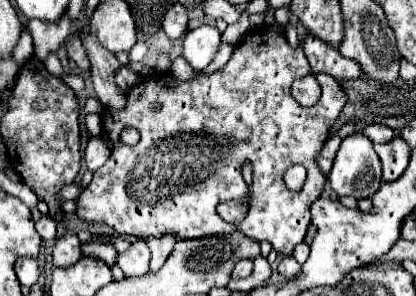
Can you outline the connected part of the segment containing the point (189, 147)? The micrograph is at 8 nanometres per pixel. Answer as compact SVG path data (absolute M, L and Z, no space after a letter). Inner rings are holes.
M254 26L254 28L250 28L248 34L240 40L240 46L234 48L230 60L228 60L220 70L216 70L216 72L212 72L212 74L198 72L198 74L196 74L194 78L190 78L190 80L176 80L170 72L164 72L164 74L158 72L158 74L148 76L148 78L142 80L138 86L132 86L132 88L126 92L126 106L124 106L122 110L104 108L104 112L102 112L102 128L104 128L106 136L110 138L110 142L114 144L114 148L112 148L112 154L110 154L108 162L106 162L102 168L98 168L98 170L94 172L92 182L90 182L90 184L84 188L84 192L80 194L76 214L78 214L82 220L88 220L88 222L104 222L104 224L112 226L116 232L120 232L122 236L128 234L128 236L140 236L140 238L164 236L164 234L172 234L172 236L176 236L176 238L202 238L202 236L210 236L210 234L228 234L230 230L242 230L248 238L254 238L254 240L258 240L258 242L266 240L266 242L270 242L270 244L274 246L276 252L280 252L282 256L290 256L290 254L294 252L294 246L300 244L300 242L304 240L304 236L306 236L306 230L308 230L308 224L310 224L310 206L312 206L312 202L314 202L316 198L320 198L320 192L322 192L324 182L326 182L324 174L322 174L320 168L318 168L316 156L320 154L320 150L322 150L322 146L324 146L328 134L330 134L332 124L336 122L336 118L338 118L342 106L346 104L346 94L342 92L342 86L338 84L336 78L330 78L330 76L326 76L326 74L314 74L316 80L318 80L318 84L320 84L320 88L322 88L322 96L320 96L320 100L318 100L314 106L310 106L310 108L300 106L300 104L294 100L294 96L290 94L290 86L292 86L292 82L294 82L296 78L302 78L302 76L306 76L306 74L312 74L312 70L310 70L310 64L308 64L304 52L302 52L302 46L292 48L292 46L288 44L288 40L286 40L284 34L272 32L268 26L262 26L262 28ZM152 102L158 102L158 104L160 104L160 110L158 110L158 112L152 110ZM126 126L138 128L138 132L140 132L140 142L138 142L138 144L134 144L134 146L124 146L124 144L120 142L120 132L122 132ZM244 162L250 162L252 168L254 168L252 184L246 184L244 178L242 178L242 164L244 164ZM292 164L302 164L302 166L308 170L308 180L306 180L306 184L304 184L304 188L302 188L300 192L290 192L290 190L286 188L284 180L282 180L286 168L292 166ZM246 192L252 192L252 198L250 198L250 212L246 214L246 220L242 220L240 224L228 224L228 222L224 222L224 220L216 214L216 206L218 206L220 202L226 202L226 200L240 200L240 198L246 196Z

